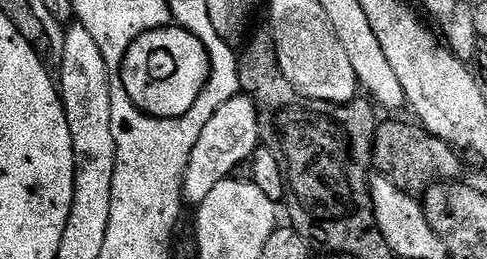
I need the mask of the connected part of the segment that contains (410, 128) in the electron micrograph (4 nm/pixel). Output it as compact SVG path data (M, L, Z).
M383 119L376 130L372 168L401 192L422 194L434 184L449 184L463 179L462 160L455 149L417 123Z

